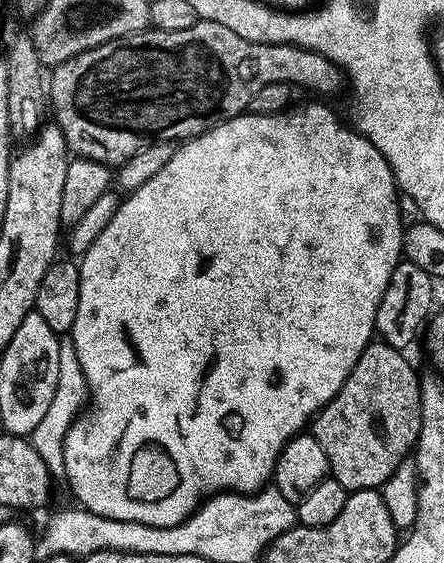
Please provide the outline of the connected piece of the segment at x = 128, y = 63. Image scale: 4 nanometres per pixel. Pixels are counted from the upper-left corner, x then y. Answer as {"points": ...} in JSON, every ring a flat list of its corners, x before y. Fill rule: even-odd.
{"points":[[201,19,191,25,191,29,179,29,179,33,170,31,158,31,146,29,137,31,134,35,126,35,124,39,112,39,95,49,87,49,67,61,63,61,58,67,52,68,47,79,47,99,51,104,51,111,57,114,56,126,60,127,65,144,69,146,74,156,110,165,126,163,139,149,143,149,149,142,158,137,162,143,173,143,174,141,188,141,194,135,201,135,205,131,217,127,221,123,234,119,236,115,243,115,249,111,251,97,259,93,259,89,270,85,292,85,294,88,306,87,309,91,318,91,321,95,333,95,343,83,343,72,337,64,331,62,326,55,320,55,318,51,312,51,306,47,296,47,294,43,256,43,239,37,239,33,231,33,227,25,219,25,210,19]]}

